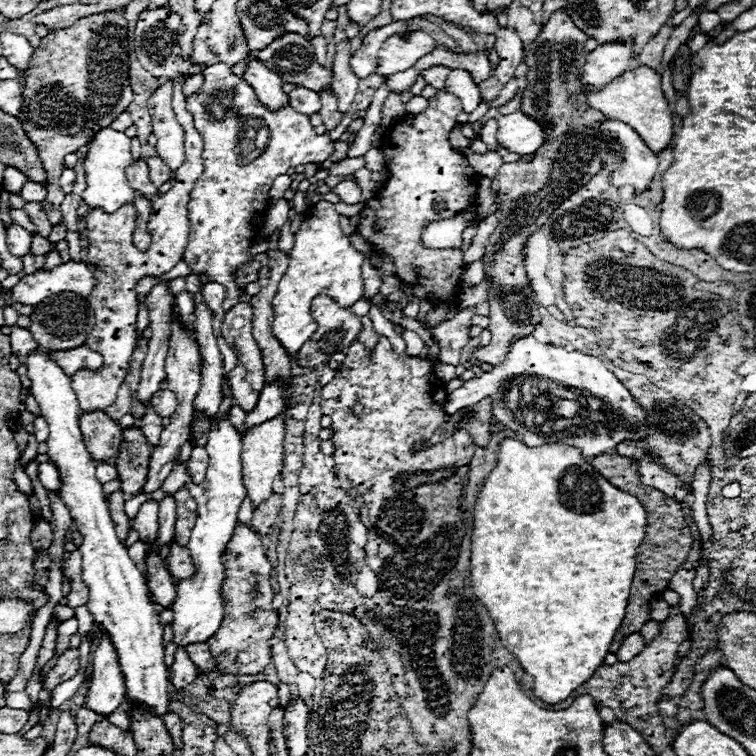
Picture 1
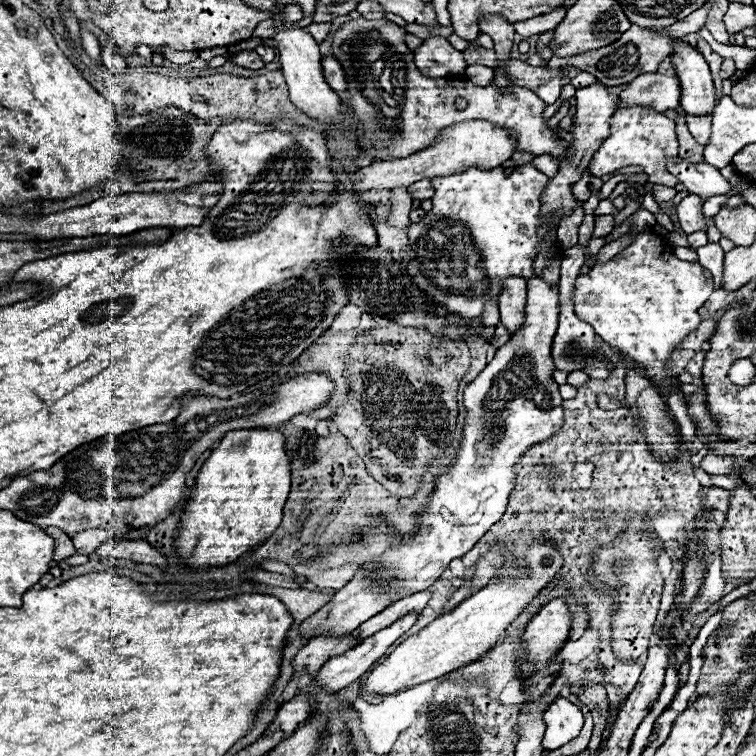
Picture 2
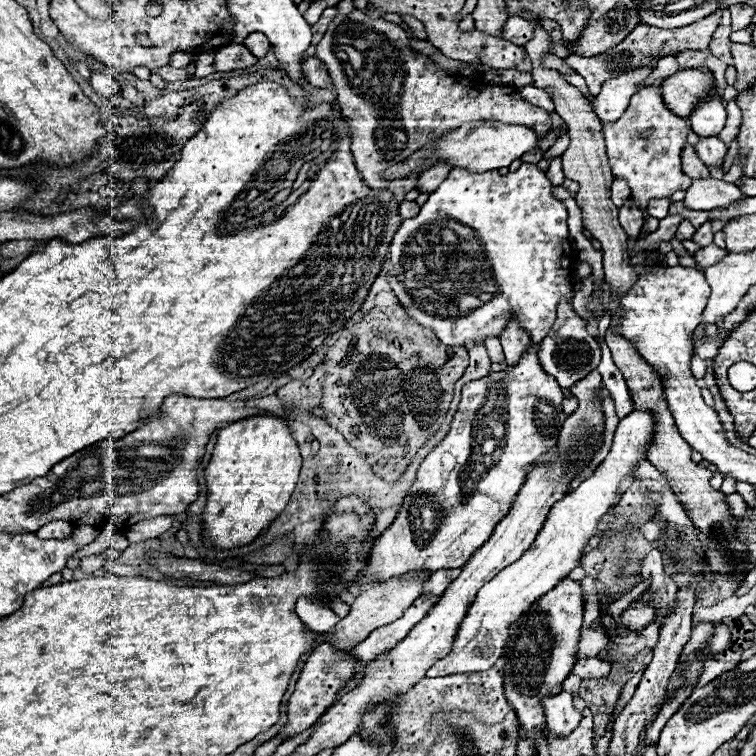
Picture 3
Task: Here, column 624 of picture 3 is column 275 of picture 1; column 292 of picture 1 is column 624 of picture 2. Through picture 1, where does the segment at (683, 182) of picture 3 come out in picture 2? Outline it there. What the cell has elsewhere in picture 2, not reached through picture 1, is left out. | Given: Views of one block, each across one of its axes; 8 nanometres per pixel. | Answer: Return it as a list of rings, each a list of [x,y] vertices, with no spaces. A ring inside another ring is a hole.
[[[634,106],[628,110],[616,110],[610,122],[610,136],[602,142],[602,146],[594,154],[590,162],[590,172],[594,176],[600,176],[600,172],[614,172],[626,166],[642,166],[652,184],[664,184],[674,188],[678,184],[678,178],[666,170],[666,160],[678,156],[674,126],[676,126],[674,120],[650,108]]]

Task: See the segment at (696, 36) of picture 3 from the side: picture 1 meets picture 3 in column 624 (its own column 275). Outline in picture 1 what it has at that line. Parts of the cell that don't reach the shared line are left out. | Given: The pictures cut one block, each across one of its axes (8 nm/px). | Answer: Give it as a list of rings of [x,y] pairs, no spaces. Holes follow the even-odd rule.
[[[294,32],[272,40],[268,48],[256,50],[254,56],[272,68],[284,82],[312,88],[316,92],[332,84],[332,72],[316,62],[312,44]]]

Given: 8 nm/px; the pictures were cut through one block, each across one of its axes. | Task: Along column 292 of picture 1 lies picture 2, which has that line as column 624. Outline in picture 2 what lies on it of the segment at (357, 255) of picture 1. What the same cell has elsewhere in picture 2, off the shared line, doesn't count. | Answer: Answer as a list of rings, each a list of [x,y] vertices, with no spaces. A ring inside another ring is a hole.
[[[644,230],[634,234],[632,242],[626,248],[622,248],[612,260],[598,262],[586,274],[578,274],[574,282],[572,300],[576,316],[588,322],[604,342],[608,342],[612,348],[620,350],[624,356],[646,368],[650,378],[662,380],[668,378],[664,368],[670,358],[670,352],[678,348],[686,334],[698,328],[698,308],[710,298],[712,288],[714,282],[704,280],[702,266],[698,262],[686,262],[676,258],[676,254],[672,252],[672,244],[656,236],[654,230]]]

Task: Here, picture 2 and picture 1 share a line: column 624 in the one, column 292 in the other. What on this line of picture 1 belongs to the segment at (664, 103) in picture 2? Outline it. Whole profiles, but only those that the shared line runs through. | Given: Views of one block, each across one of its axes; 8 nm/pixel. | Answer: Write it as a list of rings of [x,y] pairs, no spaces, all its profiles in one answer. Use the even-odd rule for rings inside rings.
[[[294,86],[294,90],[288,94],[290,98],[290,106],[296,108],[296,112],[300,114],[314,114],[320,110],[320,96],[314,90],[308,90],[304,86]]]

